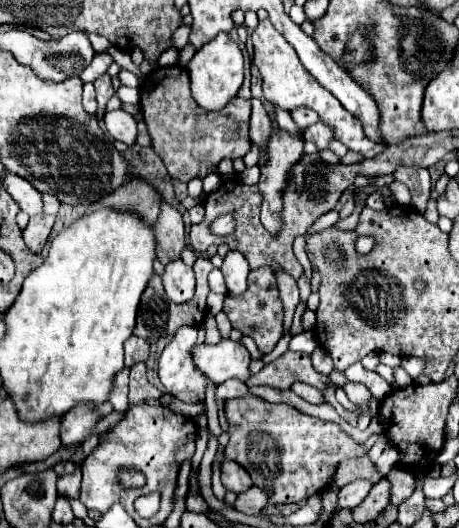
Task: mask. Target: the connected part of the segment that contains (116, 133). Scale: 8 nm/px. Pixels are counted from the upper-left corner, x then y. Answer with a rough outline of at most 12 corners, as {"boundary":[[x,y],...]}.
{"boundary":[[107,112],[107,132],[127,146],[137,140],[137,122],[129,112]]}

